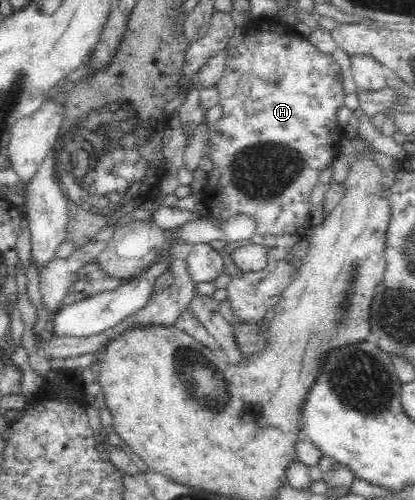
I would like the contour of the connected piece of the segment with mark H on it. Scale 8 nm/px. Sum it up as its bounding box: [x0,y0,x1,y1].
[203,18,344,322]

